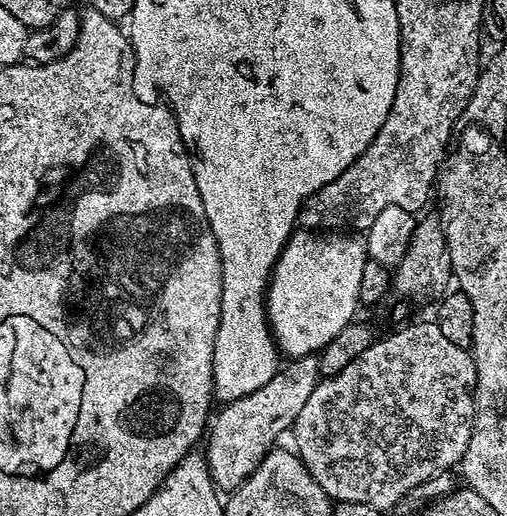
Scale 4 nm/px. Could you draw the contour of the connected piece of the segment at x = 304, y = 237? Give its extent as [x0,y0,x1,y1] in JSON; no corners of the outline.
[266,228,368,359]

